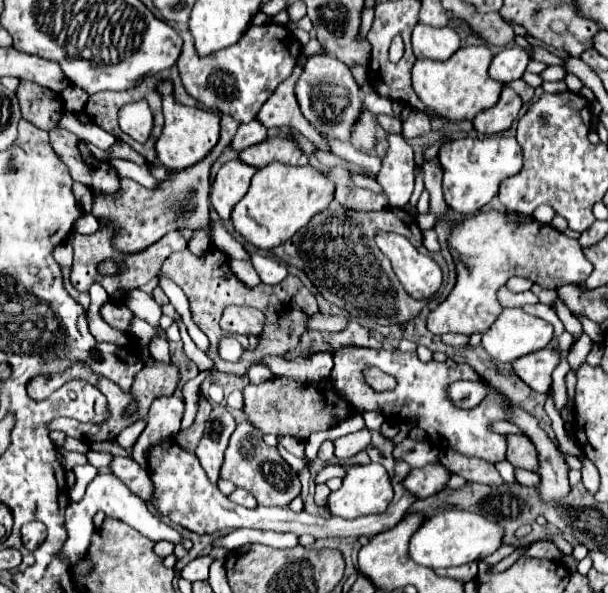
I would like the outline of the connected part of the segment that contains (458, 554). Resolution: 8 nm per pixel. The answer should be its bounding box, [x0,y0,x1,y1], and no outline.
[408,510,502,568]

